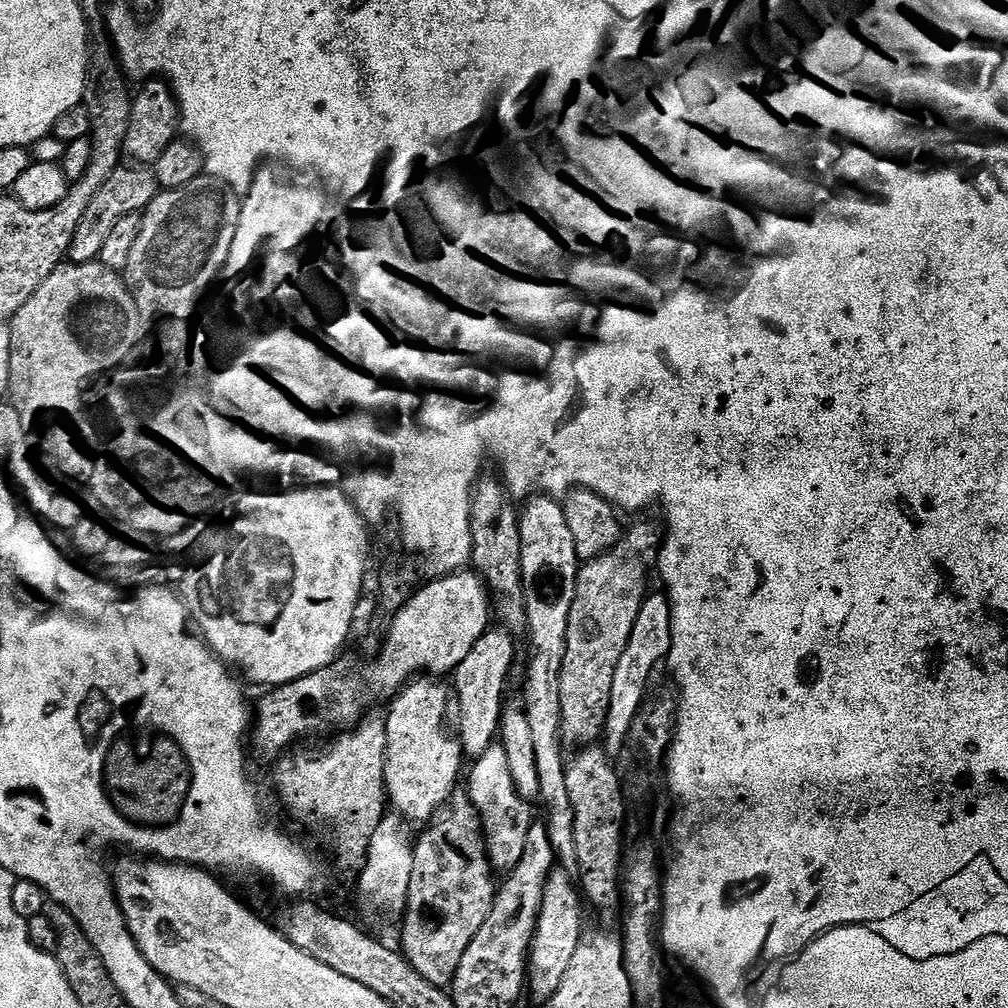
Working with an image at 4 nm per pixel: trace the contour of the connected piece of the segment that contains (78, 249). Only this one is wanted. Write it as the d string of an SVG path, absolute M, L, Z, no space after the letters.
M126 164L116 168L87 206L82 222L78 224L78 230L71 240L67 259L73 264L93 263L99 257L102 245L114 230L114 226L122 218L144 211L159 192L160 187L153 169L137 164Z

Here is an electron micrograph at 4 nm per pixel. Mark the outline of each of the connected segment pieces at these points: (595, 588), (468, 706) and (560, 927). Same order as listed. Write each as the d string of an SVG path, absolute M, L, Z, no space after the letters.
M636 524L629 532L627 529L612 551L587 561L578 574L574 606L570 606L570 626L566 626L566 658L562 658L560 679L560 737L565 745L588 746L597 741L603 733L610 706L610 686L614 686L614 666L618 666L622 650L626 650L626 642L630 642L630 630L634 630L634 622L638 622L638 610L644 605L646 593L649 591L648 563L651 560L653 563L654 553L662 543L662 528L657 524Z
M489 630L478 642L474 650L462 658L456 667L454 679L454 712L460 715L458 739L465 757L475 758L483 754L497 739L500 730L500 716L504 713L506 695L504 687L508 684L508 671L512 668L512 658L516 654L513 633L507 630Z
M554 870L544 883L542 894L542 910L536 919L536 933L532 939L532 947L528 954L527 975L530 977L530 990L538 999L544 1002L551 1001L552 995L558 990L562 978L566 978L566 970L570 970L570 958L574 958L574 950L578 950L581 939L586 931L584 925L584 912L580 909L582 905L582 892L574 879L573 873L563 870Z

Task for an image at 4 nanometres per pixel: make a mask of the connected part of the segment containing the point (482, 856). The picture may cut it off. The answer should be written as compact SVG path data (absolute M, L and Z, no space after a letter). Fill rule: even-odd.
M467 791L453 792L448 803L432 817L421 832L424 833L421 834L420 841L417 839L414 844L414 868L410 877L408 905L405 906L402 915L404 929L400 932L399 947L410 962L410 966L414 966L414 970L418 970L418 974L422 974L426 982L447 989L458 974L462 954L466 954L470 942L474 942L474 934L482 930L482 922L486 922L490 914L497 885L492 884L494 869L488 863L480 818L476 815L476 807L473 806Z

